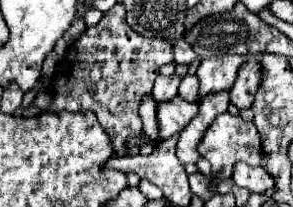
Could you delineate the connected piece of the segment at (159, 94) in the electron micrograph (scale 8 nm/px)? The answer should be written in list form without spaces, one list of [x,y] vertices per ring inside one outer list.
[[[172,74],[172,76],[158,76],[156,82],[154,82],[154,88],[152,88],[152,94],[154,94],[154,100],[156,102],[162,102],[162,100],[170,100],[178,94],[178,84],[180,84],[180,76],[178,74]]]

